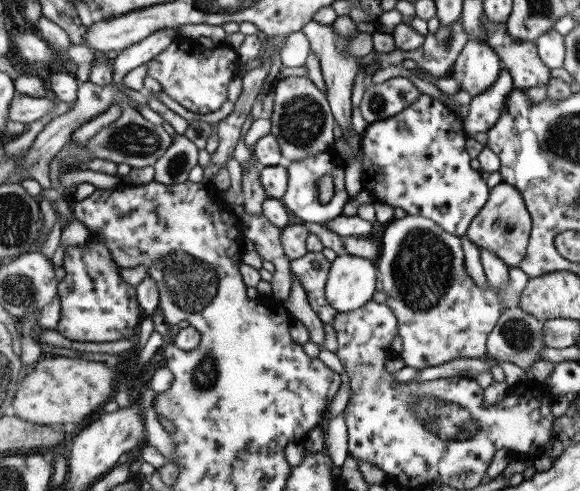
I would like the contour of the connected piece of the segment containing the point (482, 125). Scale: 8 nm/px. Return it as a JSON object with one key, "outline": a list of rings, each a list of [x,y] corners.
{"outline":[[[500,64],[497,80],[485,92],[474,96],[469,101],[466,117],[462,118],[462,126],[466,135],[486,132],[501,115],[507,93],[513,91],[511,76]]]}

